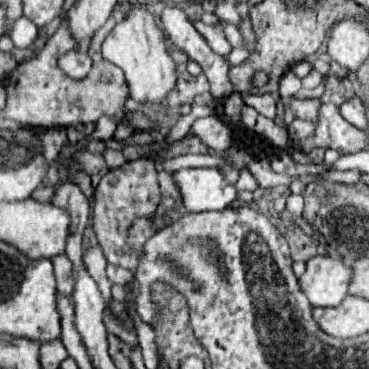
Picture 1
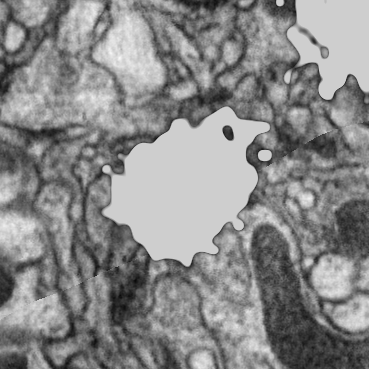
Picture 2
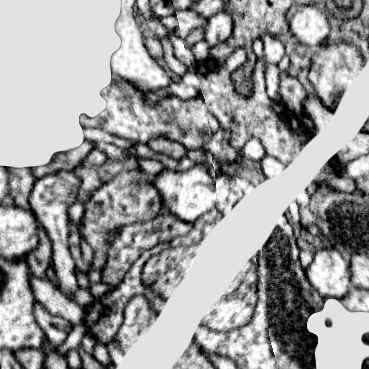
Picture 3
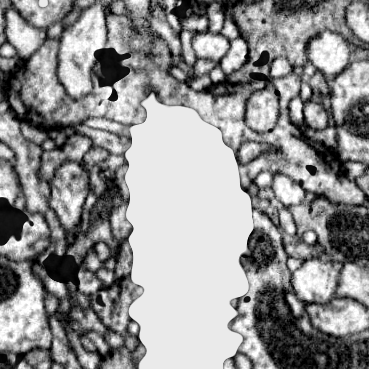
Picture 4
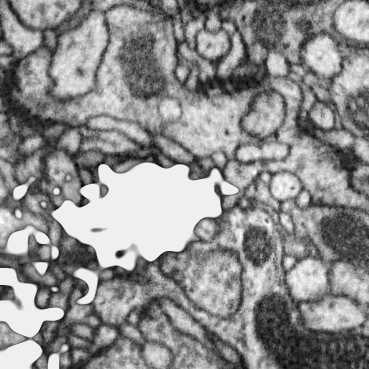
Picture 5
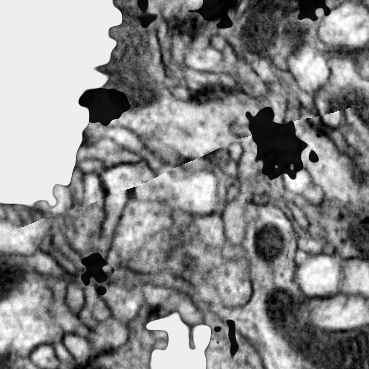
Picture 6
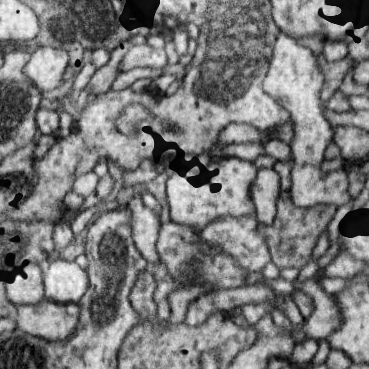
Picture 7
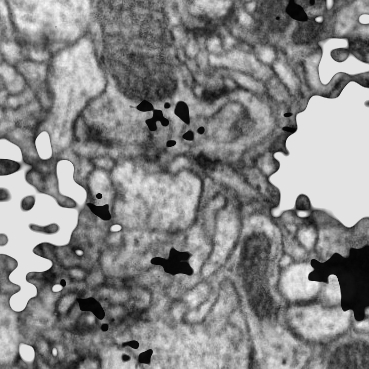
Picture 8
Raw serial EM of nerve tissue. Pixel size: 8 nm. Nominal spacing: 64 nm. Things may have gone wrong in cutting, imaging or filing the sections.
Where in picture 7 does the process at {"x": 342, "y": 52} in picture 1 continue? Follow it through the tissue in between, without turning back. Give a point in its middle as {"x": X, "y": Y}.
{"x": 45, "y": 70}

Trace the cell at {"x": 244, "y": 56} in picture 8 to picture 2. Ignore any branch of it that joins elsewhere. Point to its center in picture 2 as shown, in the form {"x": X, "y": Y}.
{"x": 185, "y": 47}

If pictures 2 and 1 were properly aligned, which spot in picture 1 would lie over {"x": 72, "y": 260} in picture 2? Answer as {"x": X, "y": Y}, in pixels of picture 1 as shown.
{"x": 83, "y": 255}

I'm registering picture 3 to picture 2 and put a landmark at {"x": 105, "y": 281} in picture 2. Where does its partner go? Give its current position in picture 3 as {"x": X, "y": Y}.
{"x": 78, "y": 293}

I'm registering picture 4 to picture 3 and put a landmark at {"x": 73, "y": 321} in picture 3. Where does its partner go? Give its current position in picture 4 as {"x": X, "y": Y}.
{"x": 90, "y": 315}

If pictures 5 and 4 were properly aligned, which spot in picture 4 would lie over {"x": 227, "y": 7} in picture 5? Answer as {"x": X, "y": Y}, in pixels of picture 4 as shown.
{"x": 229, "y": 14}

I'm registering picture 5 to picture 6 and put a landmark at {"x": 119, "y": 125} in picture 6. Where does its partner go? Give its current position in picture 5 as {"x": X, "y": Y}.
{"x": 128, "y": 119}

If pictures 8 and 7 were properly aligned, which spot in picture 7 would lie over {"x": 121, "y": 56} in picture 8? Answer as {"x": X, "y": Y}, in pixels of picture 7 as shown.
{"x": 247, "y": 56}

